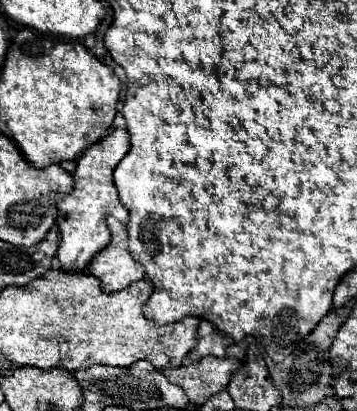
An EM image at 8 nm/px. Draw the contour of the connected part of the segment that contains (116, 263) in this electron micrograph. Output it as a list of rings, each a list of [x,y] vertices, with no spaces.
[[[108,217],[112,233],[110,245],[96,255],[92,265],[84,273],[92,273],[102,281],[104,291],[120,291],[130,283],[144,277],[144,267],[128,253],[128,227],[116,217]]]

